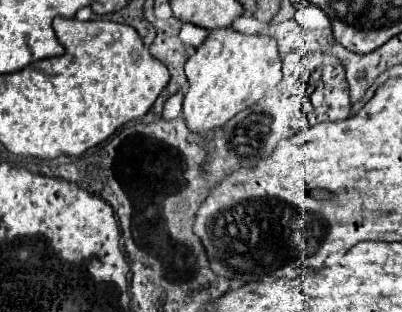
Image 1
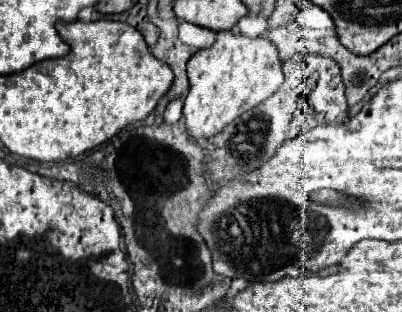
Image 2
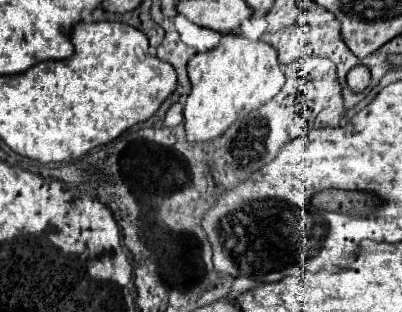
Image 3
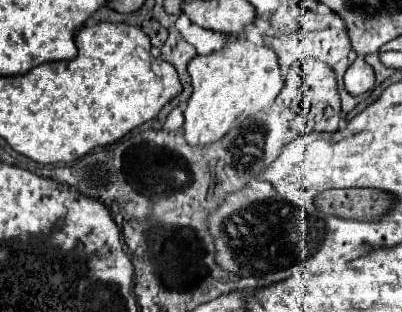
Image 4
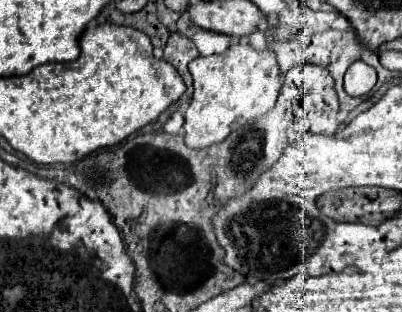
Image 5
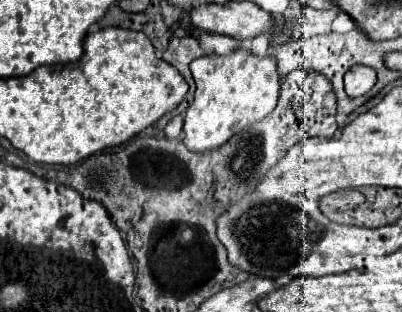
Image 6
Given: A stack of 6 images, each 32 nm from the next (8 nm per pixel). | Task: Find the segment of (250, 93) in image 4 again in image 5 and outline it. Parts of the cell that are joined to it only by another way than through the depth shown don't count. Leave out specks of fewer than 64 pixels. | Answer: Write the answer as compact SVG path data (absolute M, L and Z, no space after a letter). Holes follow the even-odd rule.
M236 44L228 48L226 54L198 56L188 64L188 68L194 78L194 96L184 114L184 142L192 150L220 144L236 128L270 112L282 86L282 74L274 52L256 52L246 44Z

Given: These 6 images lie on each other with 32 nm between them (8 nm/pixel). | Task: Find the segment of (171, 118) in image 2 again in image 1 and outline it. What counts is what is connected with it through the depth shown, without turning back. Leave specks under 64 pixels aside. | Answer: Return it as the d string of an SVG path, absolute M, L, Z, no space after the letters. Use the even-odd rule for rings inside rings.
M174 94L172 98L168 98L166 106L164 106L164 118L166 120L176 120L180 114L182 114L182 100L184 100L184 94Z

